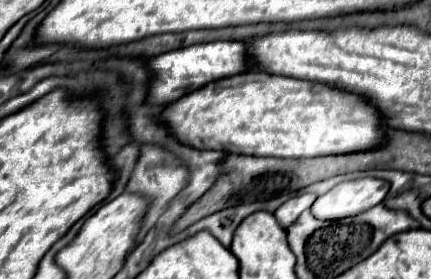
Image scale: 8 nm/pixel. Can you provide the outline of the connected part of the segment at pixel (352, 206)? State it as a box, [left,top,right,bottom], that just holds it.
[311,177,389,219]

